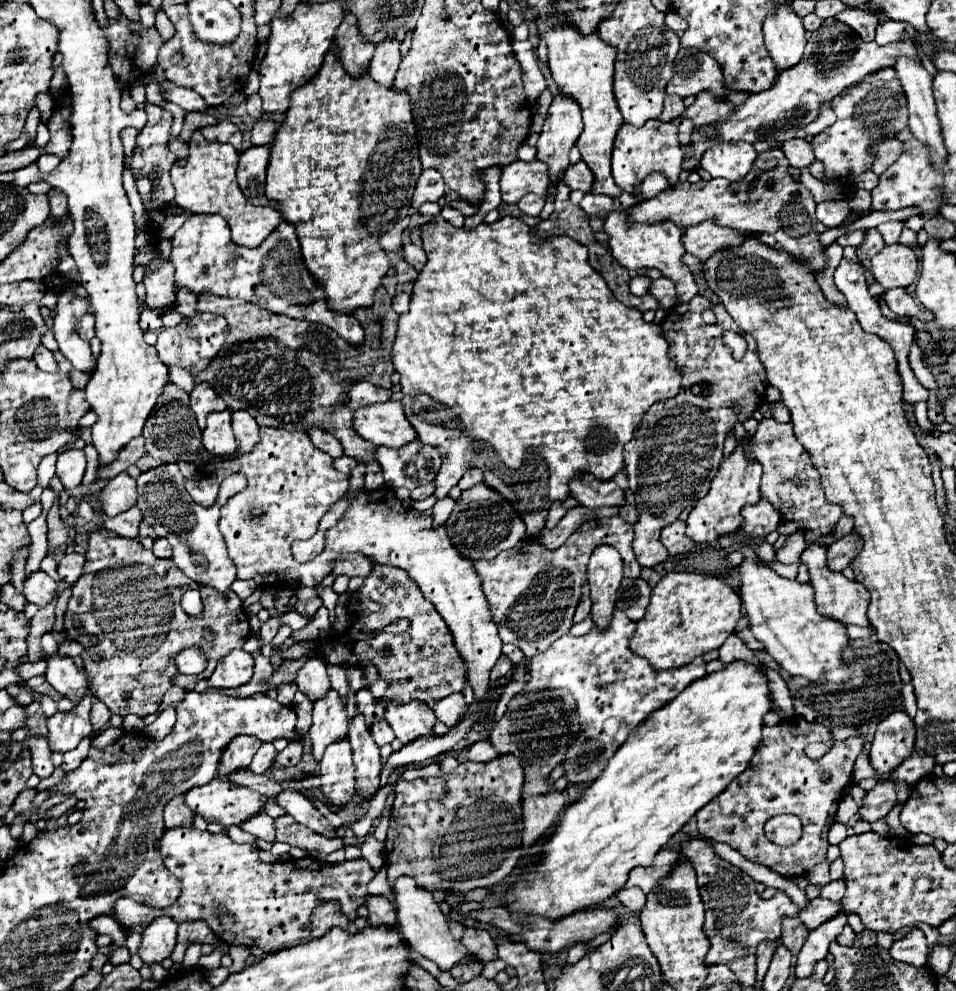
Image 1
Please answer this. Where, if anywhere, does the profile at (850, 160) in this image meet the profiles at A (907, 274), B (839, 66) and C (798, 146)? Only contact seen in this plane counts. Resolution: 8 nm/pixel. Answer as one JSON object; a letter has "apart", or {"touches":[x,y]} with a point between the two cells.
{"A":"apart","B":{"touches":[859,81]},"C":{"touches":[813,151]}}

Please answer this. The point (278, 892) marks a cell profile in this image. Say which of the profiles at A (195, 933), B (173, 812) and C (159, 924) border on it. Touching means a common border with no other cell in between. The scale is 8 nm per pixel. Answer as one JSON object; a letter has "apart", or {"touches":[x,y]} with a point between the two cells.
{"A":{"touches":[205,923]},"B":{"touches":[179,826]},"C":{"touches":[159,916]}}

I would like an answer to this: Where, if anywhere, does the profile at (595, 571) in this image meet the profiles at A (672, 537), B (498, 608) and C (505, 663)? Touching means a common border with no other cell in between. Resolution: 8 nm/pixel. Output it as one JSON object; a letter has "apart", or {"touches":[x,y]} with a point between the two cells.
{"A":"apart","B":{"touches":[611,547]},"C":"apart"}

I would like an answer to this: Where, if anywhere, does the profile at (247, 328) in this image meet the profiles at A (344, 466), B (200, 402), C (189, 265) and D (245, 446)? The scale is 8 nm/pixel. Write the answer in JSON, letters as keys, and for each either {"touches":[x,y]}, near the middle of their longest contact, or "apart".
{"A":{"touches":[352,457]},"B":{"touches":[215,391]},"C":{"touches":[320,324]},"D":{"touches":[248,414]}}

